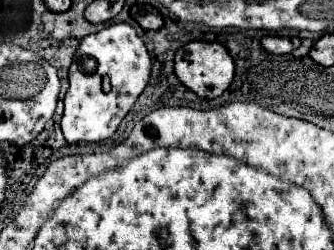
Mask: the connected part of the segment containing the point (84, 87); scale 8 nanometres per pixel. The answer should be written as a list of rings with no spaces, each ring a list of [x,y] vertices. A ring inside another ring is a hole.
[[[115,23],[87,35],[79,43],[69,67],[69,89],[61,119],[65,139],[69,143],[109,139],[147,87],[149,73],[151,55],[131,25]]]

